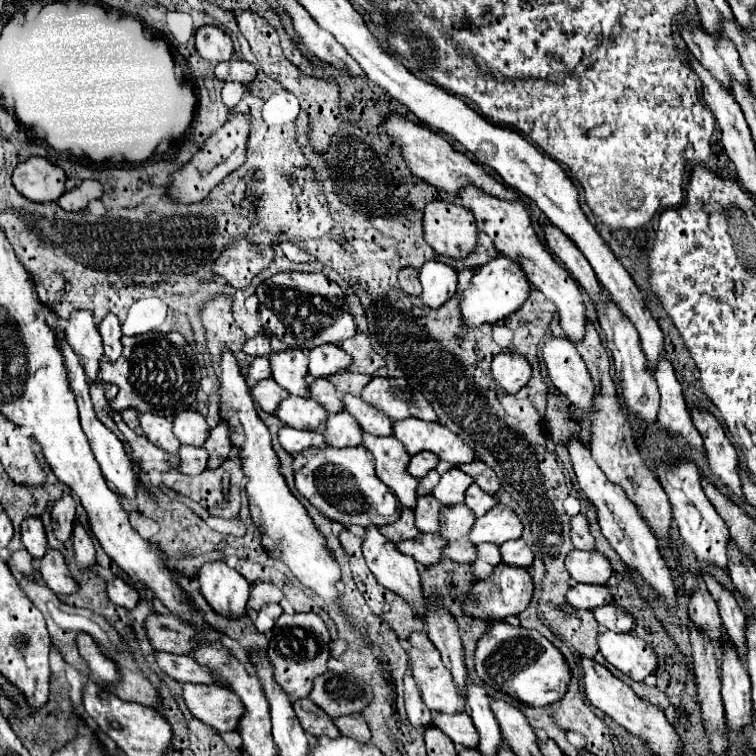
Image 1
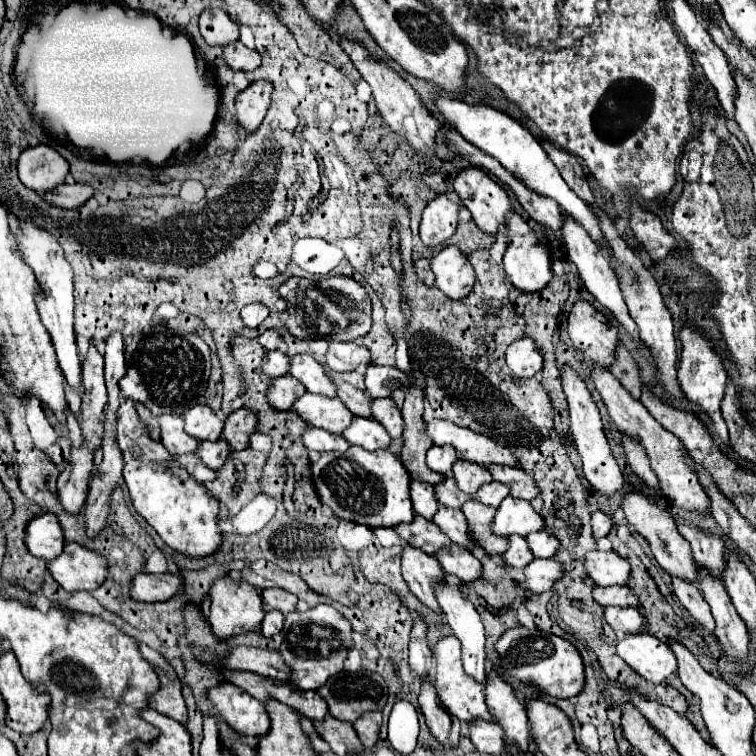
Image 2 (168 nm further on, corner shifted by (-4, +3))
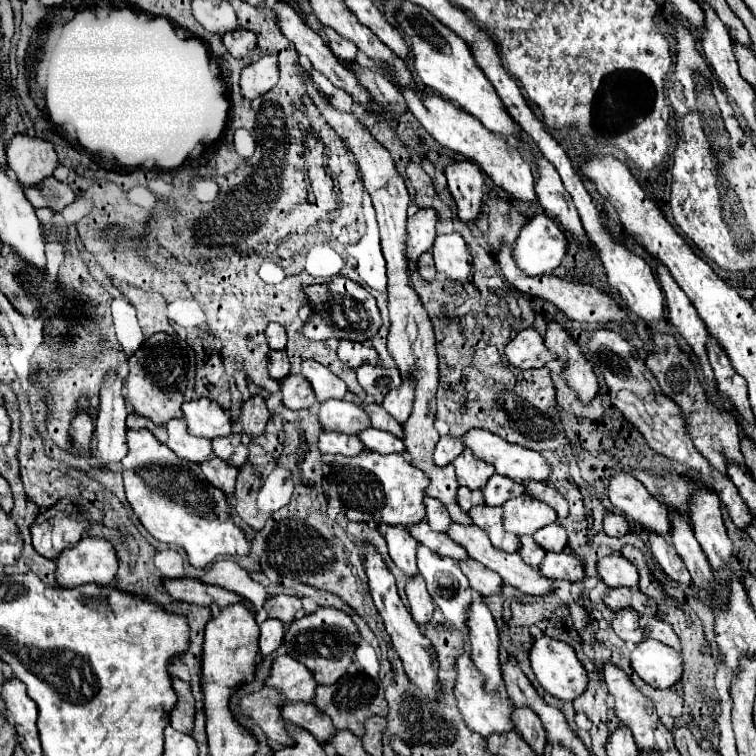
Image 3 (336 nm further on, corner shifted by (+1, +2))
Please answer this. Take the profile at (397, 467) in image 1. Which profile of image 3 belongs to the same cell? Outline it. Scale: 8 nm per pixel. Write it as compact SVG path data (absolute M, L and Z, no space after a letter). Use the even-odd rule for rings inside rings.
M425 497L425 511L427 511L427 523L431 525L433 531L443 531L445 533L449 529L451 517L449 517L445 505L439 499Z

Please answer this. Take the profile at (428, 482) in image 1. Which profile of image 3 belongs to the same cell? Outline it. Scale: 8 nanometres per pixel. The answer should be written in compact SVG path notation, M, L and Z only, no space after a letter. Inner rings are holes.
M459 487L459 491L457 491L457 505L459 505L463 511L471 509L471 507L477 505L477 503L483 503L483 493L481 493L481 491L471 491L471 489L467 489L467 487Z

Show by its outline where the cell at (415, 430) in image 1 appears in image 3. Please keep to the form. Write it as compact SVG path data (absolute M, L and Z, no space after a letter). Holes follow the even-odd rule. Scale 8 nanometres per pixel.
M471 429L459 439L463 447L471 449L475 457L489 461L489 465L493 465L499 475L517 481L545 481L549 475L549 465L543 457L539 457L537 451L511 445L495 433L487 433L485 429Z

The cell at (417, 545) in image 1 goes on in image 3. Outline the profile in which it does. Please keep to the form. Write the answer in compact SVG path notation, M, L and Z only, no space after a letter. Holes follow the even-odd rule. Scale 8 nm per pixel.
M471 557L459 561L459 569L463 569L463 575L469 579L471 589L475 589L483 597L487 597L491 593L497 593L503 585L503 581L497 573L491 573L489 569L479 565L479 561L475 561Z

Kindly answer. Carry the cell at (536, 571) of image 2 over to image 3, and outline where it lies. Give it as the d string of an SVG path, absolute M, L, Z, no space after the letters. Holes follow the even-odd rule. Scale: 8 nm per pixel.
M547 553L539 571L549 579L567 579L571 583L583 579L583 563L571 553Z

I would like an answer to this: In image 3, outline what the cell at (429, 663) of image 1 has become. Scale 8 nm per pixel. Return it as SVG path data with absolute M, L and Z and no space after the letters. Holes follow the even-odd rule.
M465 651L463 655L459 655L455 659L455 671L457 671L457 681L455 681L455 699L457 699L457 709L459 713L463 715L463 721L465 725L475 731L475 733L481 733L483 737L491 735L491 733L503 733L503 731L513 731L513 723L511 723L511 703L509 699L501 699L501 697L495 697L495 695L489 695L485 693L483 689L483 677L477 673L471 657L469 657L469 651Z

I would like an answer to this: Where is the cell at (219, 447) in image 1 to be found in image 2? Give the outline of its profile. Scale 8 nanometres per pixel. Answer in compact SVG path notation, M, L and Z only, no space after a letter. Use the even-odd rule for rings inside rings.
M250 408L234 410L226 418L226 426L222 432L222 440L228 440L232 444L232 450L244 450L250 444L250 434L256 430L258 416Z

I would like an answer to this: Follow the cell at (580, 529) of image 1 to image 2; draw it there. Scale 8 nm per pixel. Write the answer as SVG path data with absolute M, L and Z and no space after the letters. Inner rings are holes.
M600 510L592 512L592 520L590 520L590 524L592 524L592 530L594 530L596 540L608 536L608 532L612 530L612 518L610 518L608 514L600 512Z

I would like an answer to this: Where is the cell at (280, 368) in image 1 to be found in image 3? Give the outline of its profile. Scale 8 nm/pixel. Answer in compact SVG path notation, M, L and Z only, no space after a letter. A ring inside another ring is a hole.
M311 359L303 361L301 375L311 383L311 387L313 387L319 401L343 399L343 395L347 393L345 383L317 361L311 361Z

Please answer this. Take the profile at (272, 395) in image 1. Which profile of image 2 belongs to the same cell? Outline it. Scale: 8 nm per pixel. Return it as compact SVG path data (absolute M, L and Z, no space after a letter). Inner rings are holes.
M286 374L286 376L276 378L272 382L270 392L268 392L268 400L276 410L290 410L294 406L296 398L300 398L304 392L306 392L306 388L296 378Z

